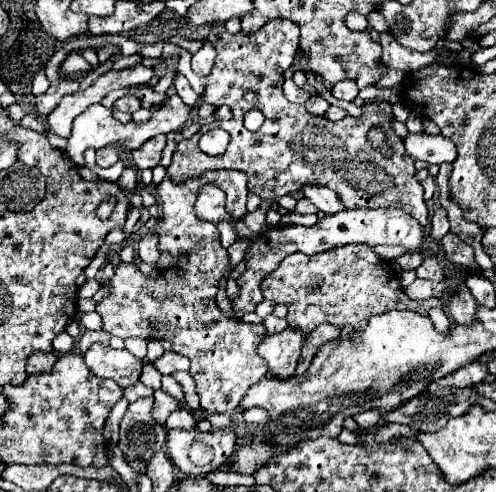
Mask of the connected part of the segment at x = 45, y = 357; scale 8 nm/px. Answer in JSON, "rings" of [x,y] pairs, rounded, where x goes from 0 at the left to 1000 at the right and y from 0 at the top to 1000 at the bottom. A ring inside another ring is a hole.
{"rings":[[[65,717],[65,726],[56,726],[56,742],[52,742],[52,758],[89,758],[101,754],[105,742],[113,738],[117,722],[113,717]]]}

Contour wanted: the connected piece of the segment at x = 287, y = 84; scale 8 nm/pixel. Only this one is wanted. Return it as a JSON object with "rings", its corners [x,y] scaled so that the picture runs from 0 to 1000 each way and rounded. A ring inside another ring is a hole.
{"rings":[[[577,161],[577,165],[573,165],[573,193],[577,193],[577,201],[589,205],[589,209],[617,209],[617,205],[629,197],[621,181],[601,177],[589,161]]]}

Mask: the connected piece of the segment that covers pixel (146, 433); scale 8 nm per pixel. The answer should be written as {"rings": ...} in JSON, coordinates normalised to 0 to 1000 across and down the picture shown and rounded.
{"rings":[[[282,807],[258,823],[258,835],[242,856],[238,909],[258,937],[282,933],[298,941],[310,917],[335,913],[335,872],[310,860],[306,827],[306,807]]]}

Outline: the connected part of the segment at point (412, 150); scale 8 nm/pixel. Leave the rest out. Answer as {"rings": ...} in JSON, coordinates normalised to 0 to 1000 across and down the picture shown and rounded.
{"rings":[[[823,274],[815,283],[819,311],[835,323],[851,323],[859,331],[915,331],[919,323],[919,299],[907,283],[891,274]]]}

